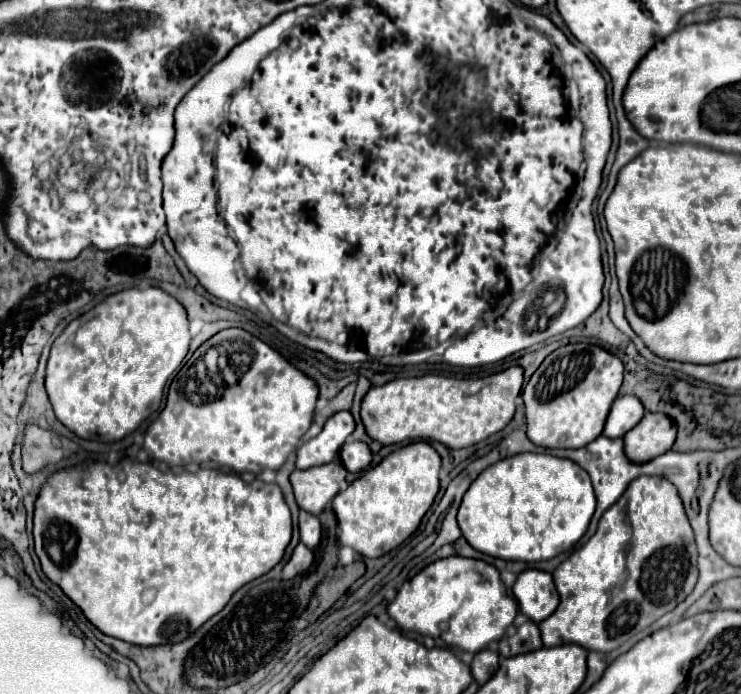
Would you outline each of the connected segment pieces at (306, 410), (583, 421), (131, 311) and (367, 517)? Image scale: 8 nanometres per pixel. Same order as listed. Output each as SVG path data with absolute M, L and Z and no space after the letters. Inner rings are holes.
M228 328L214 334L192 354L192 358L174 376L166 398L168 402L164 410L148 426L144 434L144 450L148 452L150 458L166 462L170 466L190 462L194 464L214 462L220 466L228 466L236 472L258 474L268 468L278 470L286 462L286 456L292 450L296 450L298 440L310 428L312 412L318 398L318 386L312 378L304 376L300 370L290 366L278 352L274 352L270 346L266 346L246 330ZM236 352L238 354L248 352L248 358L242 360L242 356L238 356L240 362L236 362ZM192 376L210 376L208 380L212 380L212 384L202 382L192 384L190 382ZM186 394L194 394L194 402L188 400Z
M568 344L554 350L524 386L528 438L544 448L580 448L600 436L608 410L622 384L622 362L592 344Z
M128 288L128 290L122 290L122 292L110 294L110 296L104 298L98 306L94 306L94 308L88 310L88 312L84 312L84 314L78 316L76 320L72 320L72 322L62 330L62 334L54 340L54 344L52 344L52 348L50 348L48 366L46 366L46 392L48 392L48 398L50 398L50 404L52 404L52 408L54 408L56 418L58 418L64 426L68 426L68 428L70 428L76 436L80 436L80 438L100 436L100 438L106 440L106 442L124 438L126 434L130 434L132 430L136 430L142 420L146 420L152 412L156 412L156 410L160 408L166 380L170 378L170 374L180 366L180 362L182 362L184 356L188 354L188 346L190 346L190 332L188 332L186 310L184 310L184 306L182 306L176 298L172 298L170 294L166 294L166 292L160 290L160 288L146 288L146 290Z
M426 442L408 444L386 456L332 500L338 520L338 544L354 548L364 558L380 558L400 547L415 533L426 510L432 506L440 488L438 472L440 456Z

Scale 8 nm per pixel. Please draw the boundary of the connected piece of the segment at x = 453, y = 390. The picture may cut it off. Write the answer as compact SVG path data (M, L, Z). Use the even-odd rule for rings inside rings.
M514 366L478 380L454 380L444 376L398 378L370 388L362 400L362 424L366 434L384 446L416 440L436 440L450 450L460 450L500 432L514 416L514 398L522 388L524 370Z

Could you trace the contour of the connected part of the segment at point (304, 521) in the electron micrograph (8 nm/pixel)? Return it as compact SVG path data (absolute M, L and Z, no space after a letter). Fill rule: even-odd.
M300 510L298 528L300 528L300 542L308 548L316 548L316 544L320 542L320 522L318 522L318 518Z

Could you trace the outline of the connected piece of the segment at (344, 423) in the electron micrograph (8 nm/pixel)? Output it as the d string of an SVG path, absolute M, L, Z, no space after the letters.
M338 412L330 416L322 428L322 432L298 448L296 468L306 470L310 466L320 466L324 462L332 462L344 440L354 432L354 418L350 412Z

